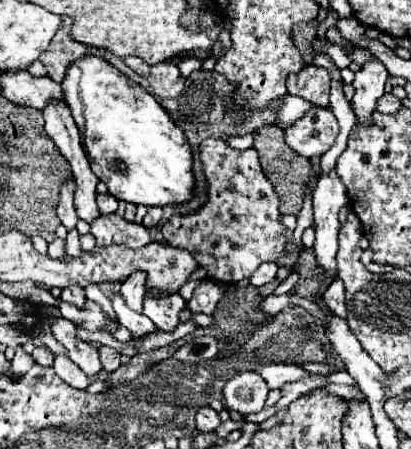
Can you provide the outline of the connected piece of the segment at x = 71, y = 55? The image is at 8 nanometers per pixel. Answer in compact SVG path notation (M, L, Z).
M63 16L63 26L51 40L49 48L39 56L39 60L49 72L49 78L55 82L61 82L65 78L65 70L75 58L85 56L85 44L79 44L71 38L72 24L72 18L69 20L69 16Z

